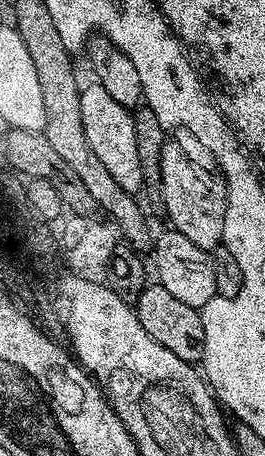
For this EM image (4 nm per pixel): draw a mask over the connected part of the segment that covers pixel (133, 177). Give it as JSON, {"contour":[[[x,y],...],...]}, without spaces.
{"contour":[[[85,83],[80,89],[82,125],[90,150],[102,165],[106,166],[108,173],[118,182],[122,190],[136,194],[143,189],[144,182],[141,163],[138,162],[133,113],[124,106],[118,106],[118,102],[110,98],[110,93],[100,83],[91,83],[88,85]]]}

